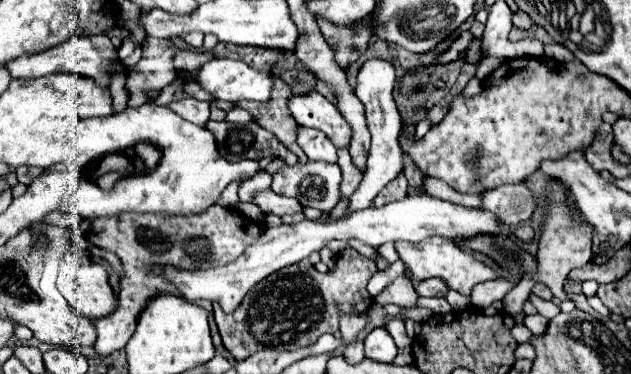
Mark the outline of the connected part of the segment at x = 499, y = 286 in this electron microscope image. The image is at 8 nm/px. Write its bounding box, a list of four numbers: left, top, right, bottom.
[471,278,513,308]

